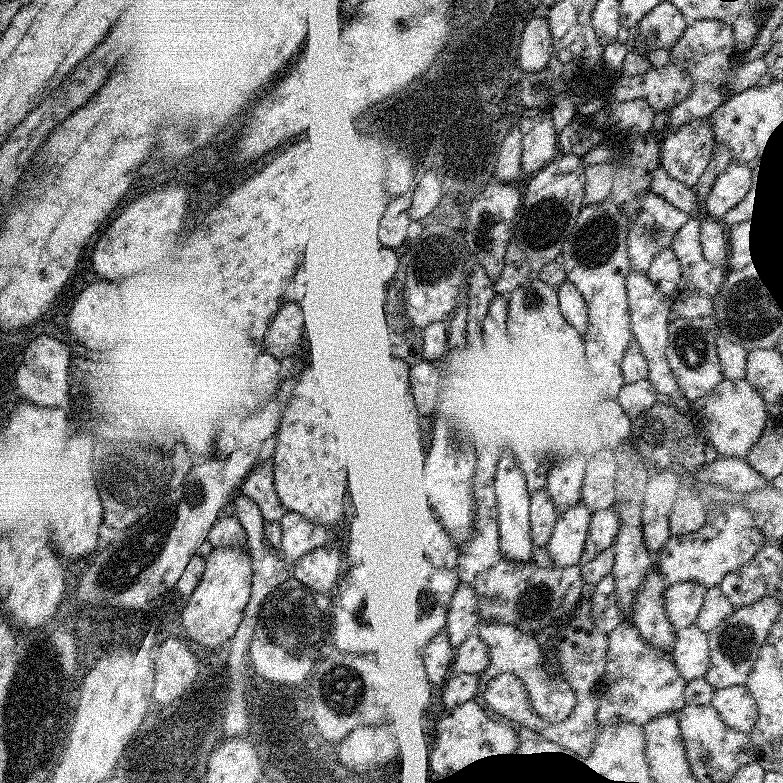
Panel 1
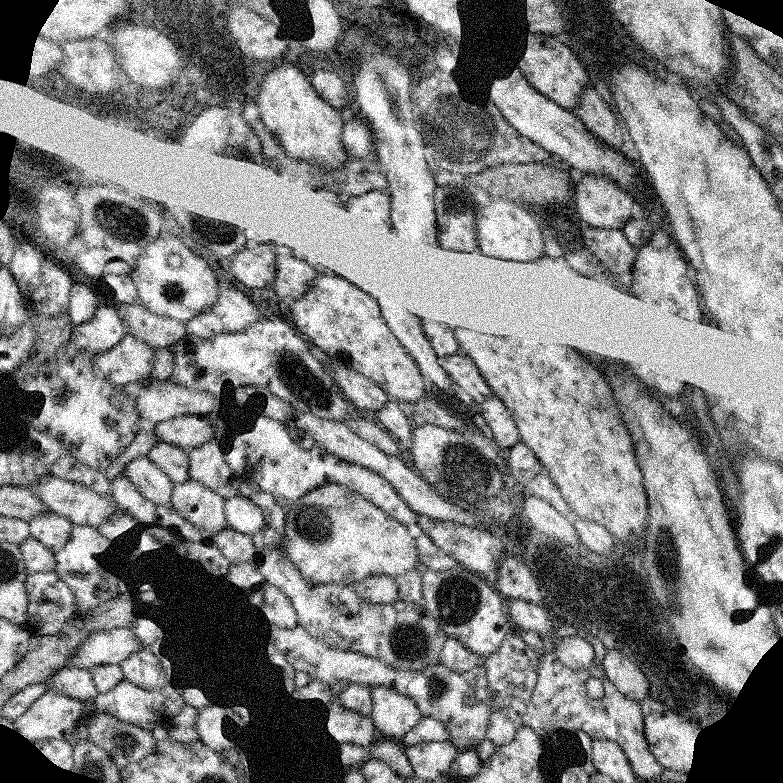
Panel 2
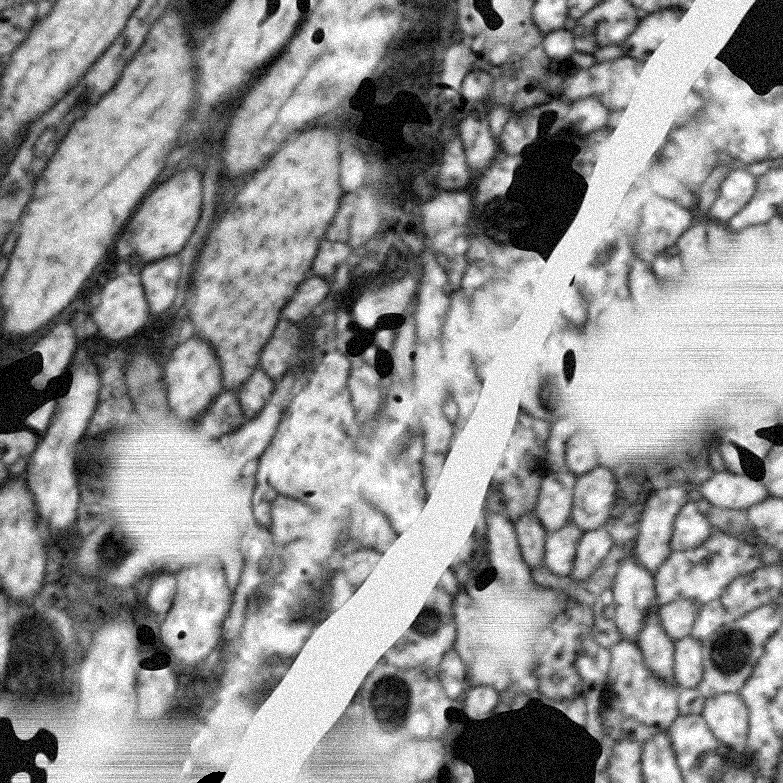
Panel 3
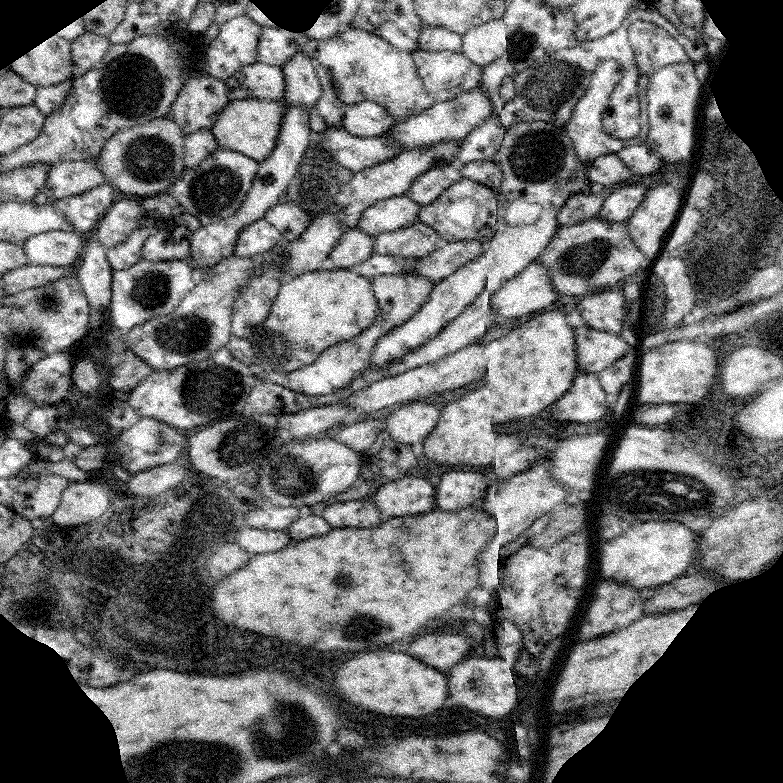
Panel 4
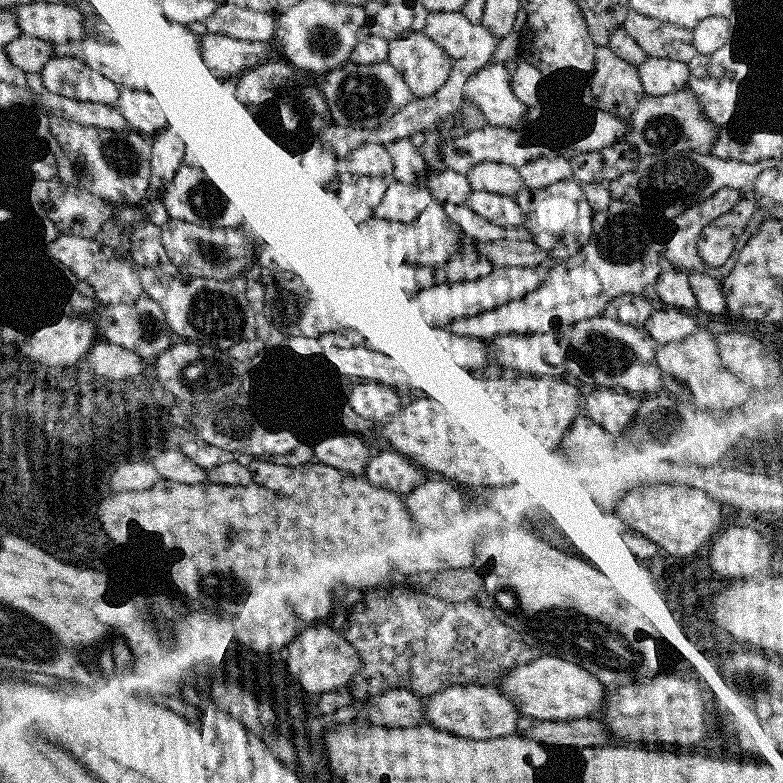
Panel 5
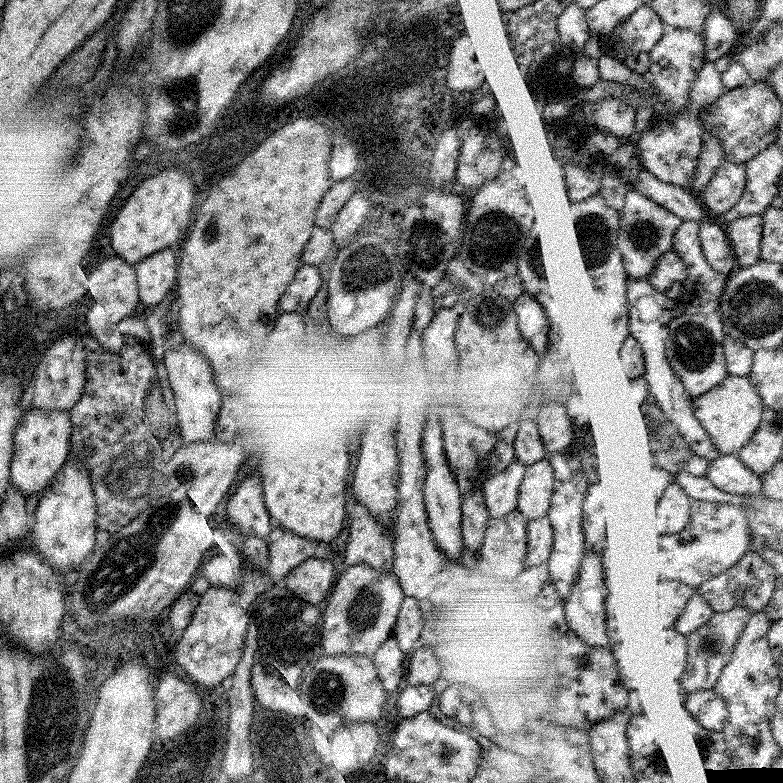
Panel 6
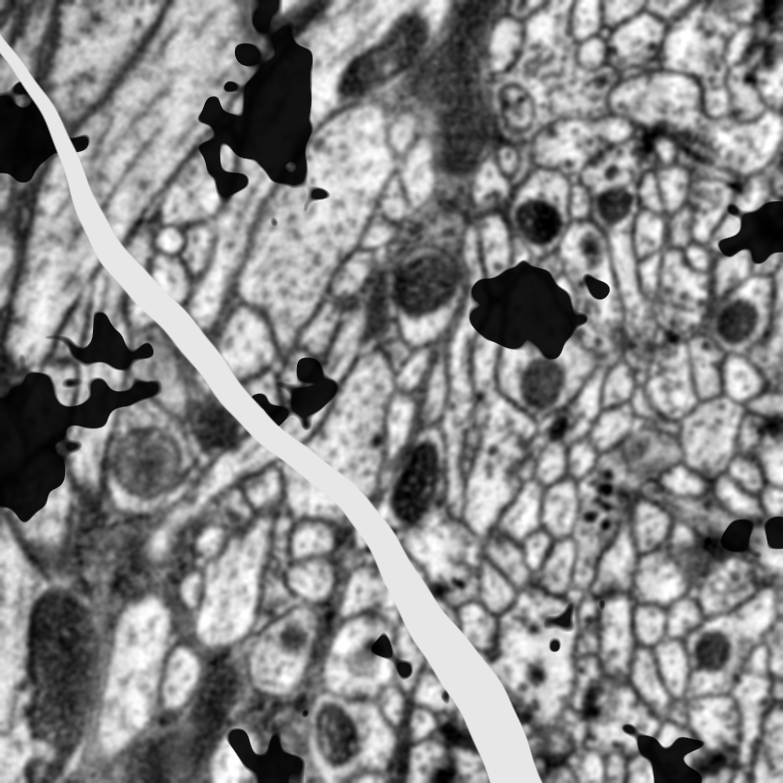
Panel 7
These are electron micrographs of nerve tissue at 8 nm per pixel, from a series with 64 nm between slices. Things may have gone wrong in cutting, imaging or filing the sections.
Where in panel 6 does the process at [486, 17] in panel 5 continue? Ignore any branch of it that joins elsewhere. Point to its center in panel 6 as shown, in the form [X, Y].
[727, 474]

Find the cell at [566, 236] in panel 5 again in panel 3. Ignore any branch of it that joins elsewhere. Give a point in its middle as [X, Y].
[559, 547]

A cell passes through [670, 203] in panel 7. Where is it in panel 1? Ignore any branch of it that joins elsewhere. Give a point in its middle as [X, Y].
[685, 155]

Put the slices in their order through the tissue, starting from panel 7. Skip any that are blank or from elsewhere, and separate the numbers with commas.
7, 2, 3, 1, 6, 4, 5

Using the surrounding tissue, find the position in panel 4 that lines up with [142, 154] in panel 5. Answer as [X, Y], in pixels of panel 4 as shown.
[70, 291]

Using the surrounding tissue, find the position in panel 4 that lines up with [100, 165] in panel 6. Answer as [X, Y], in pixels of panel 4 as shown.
[373, 760]

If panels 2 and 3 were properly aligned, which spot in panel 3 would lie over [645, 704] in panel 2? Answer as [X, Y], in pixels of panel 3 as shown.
[471, 36]

